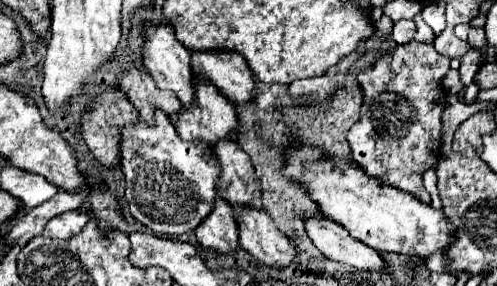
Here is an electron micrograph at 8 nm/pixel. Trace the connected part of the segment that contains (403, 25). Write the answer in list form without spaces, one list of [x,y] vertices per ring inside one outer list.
[[[399,20],[393,26],[393,40],[397,44],[405,44],[409,40],[413,40],[415,34],[415,22],[413,20]]]

